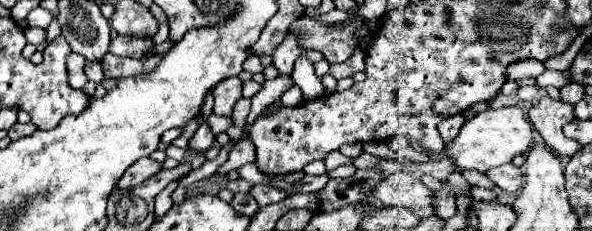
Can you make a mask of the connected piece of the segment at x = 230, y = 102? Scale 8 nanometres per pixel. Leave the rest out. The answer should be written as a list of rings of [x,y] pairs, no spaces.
[[[225,78],[213,88],[215,106],[213,112],[217,116],[231,116],[235,102],[241,98],[241,80],[239,78]]]

